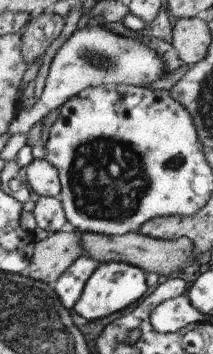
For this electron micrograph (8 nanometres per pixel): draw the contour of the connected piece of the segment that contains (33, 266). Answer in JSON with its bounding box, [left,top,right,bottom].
[27,231,85,285]

